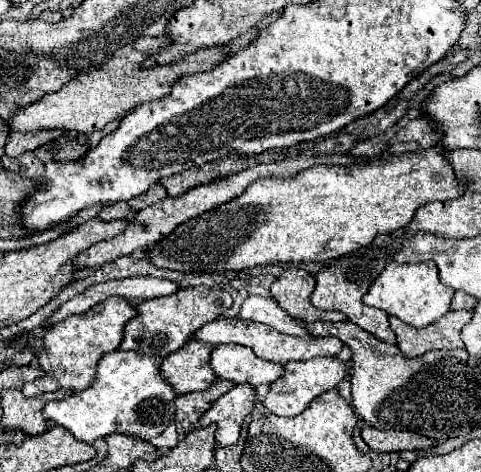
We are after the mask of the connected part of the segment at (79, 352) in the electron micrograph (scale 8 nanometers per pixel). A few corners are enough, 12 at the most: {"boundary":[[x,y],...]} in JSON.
{"boundary":[[103,300],[49,326],[23,394],[81,392],[135,308]]}

